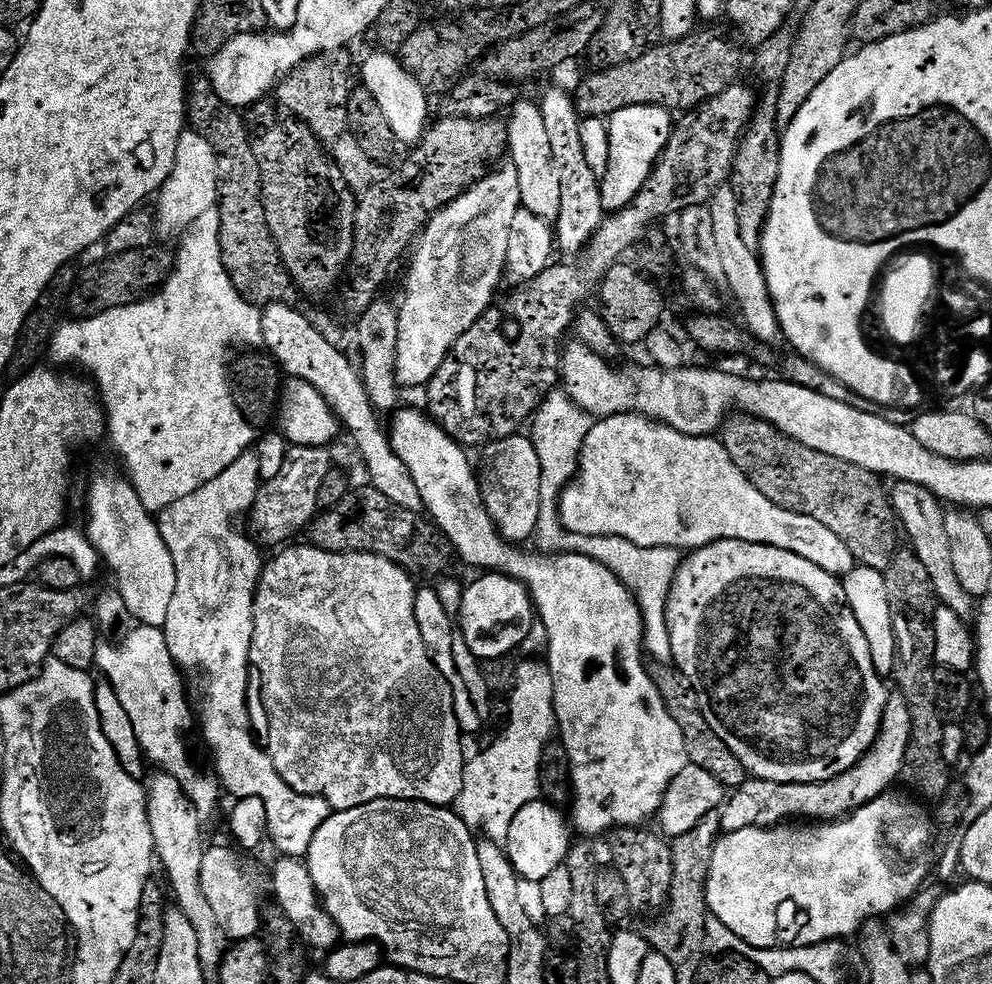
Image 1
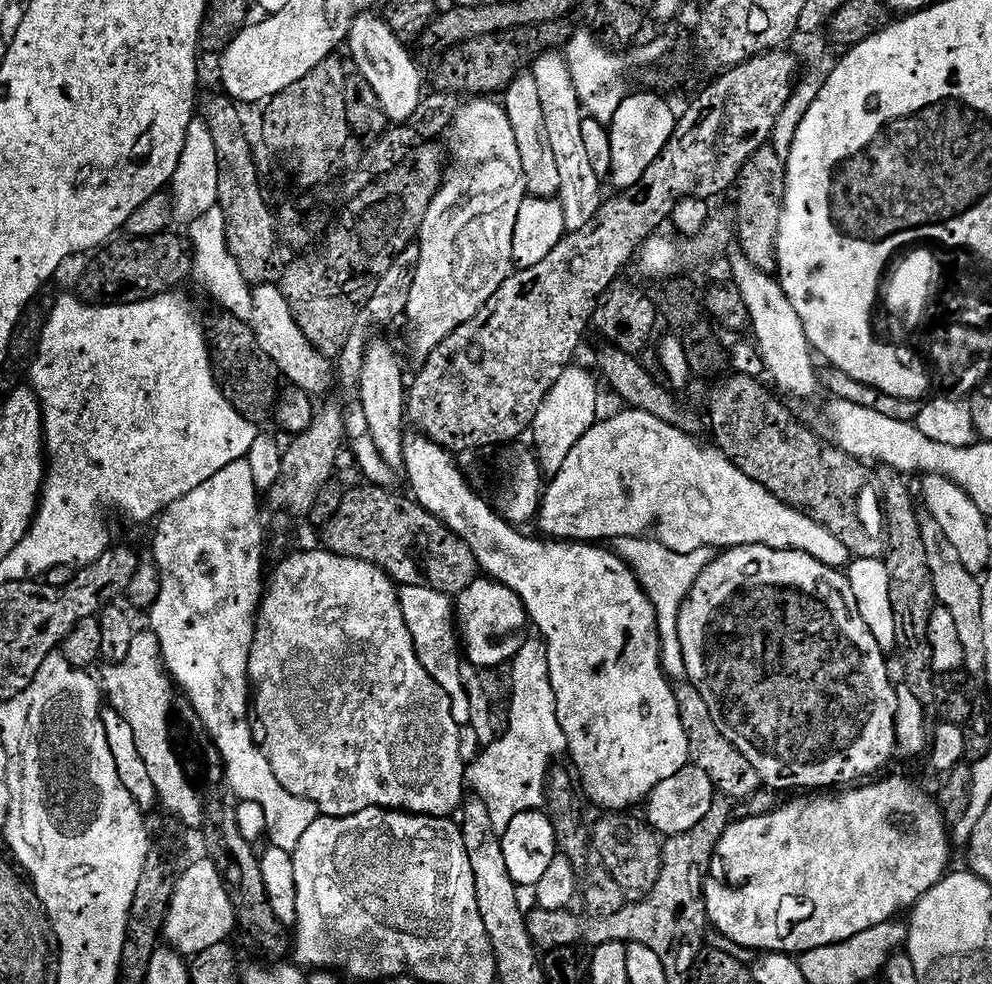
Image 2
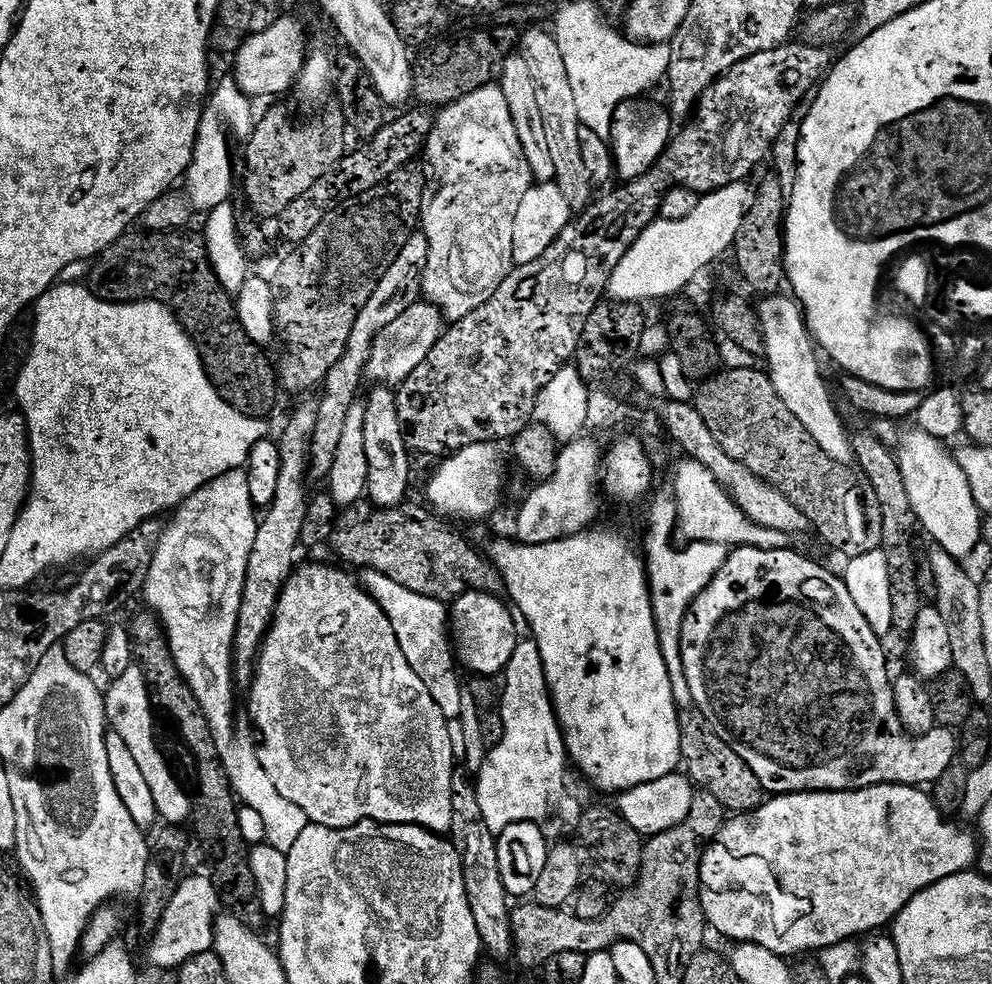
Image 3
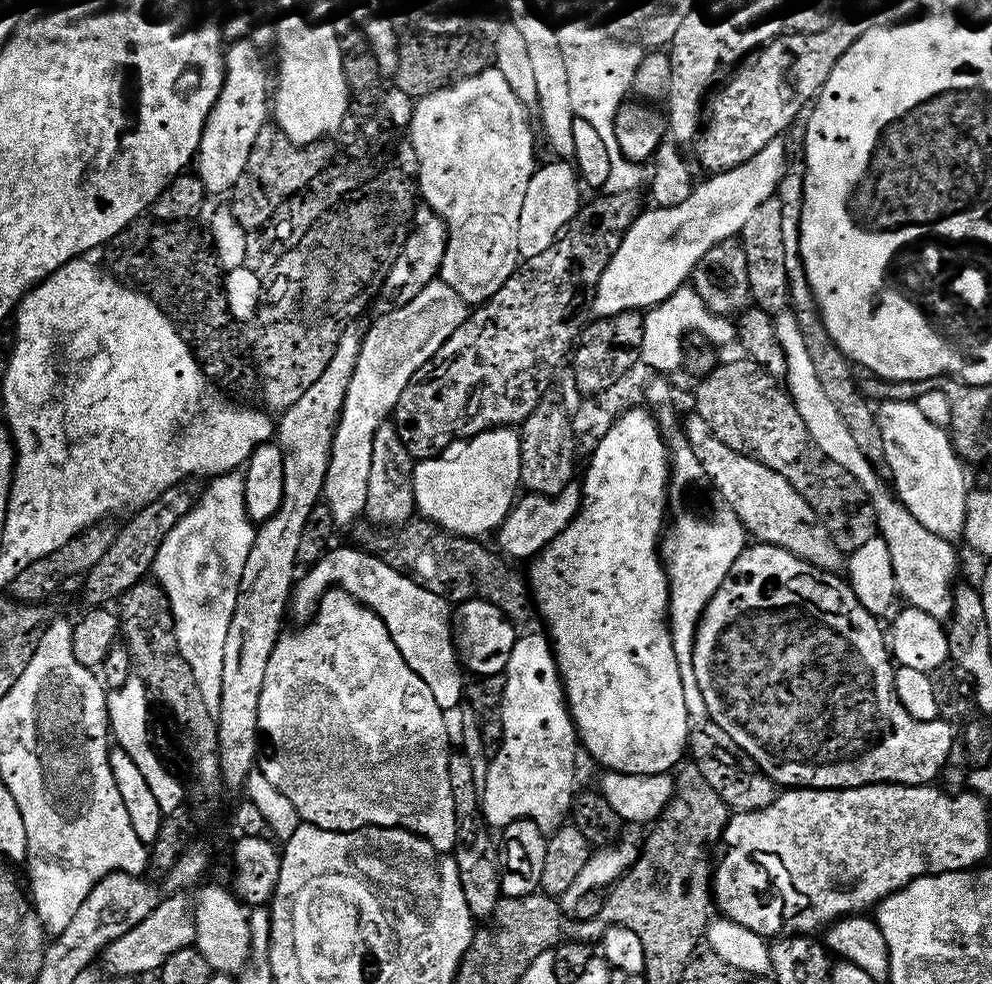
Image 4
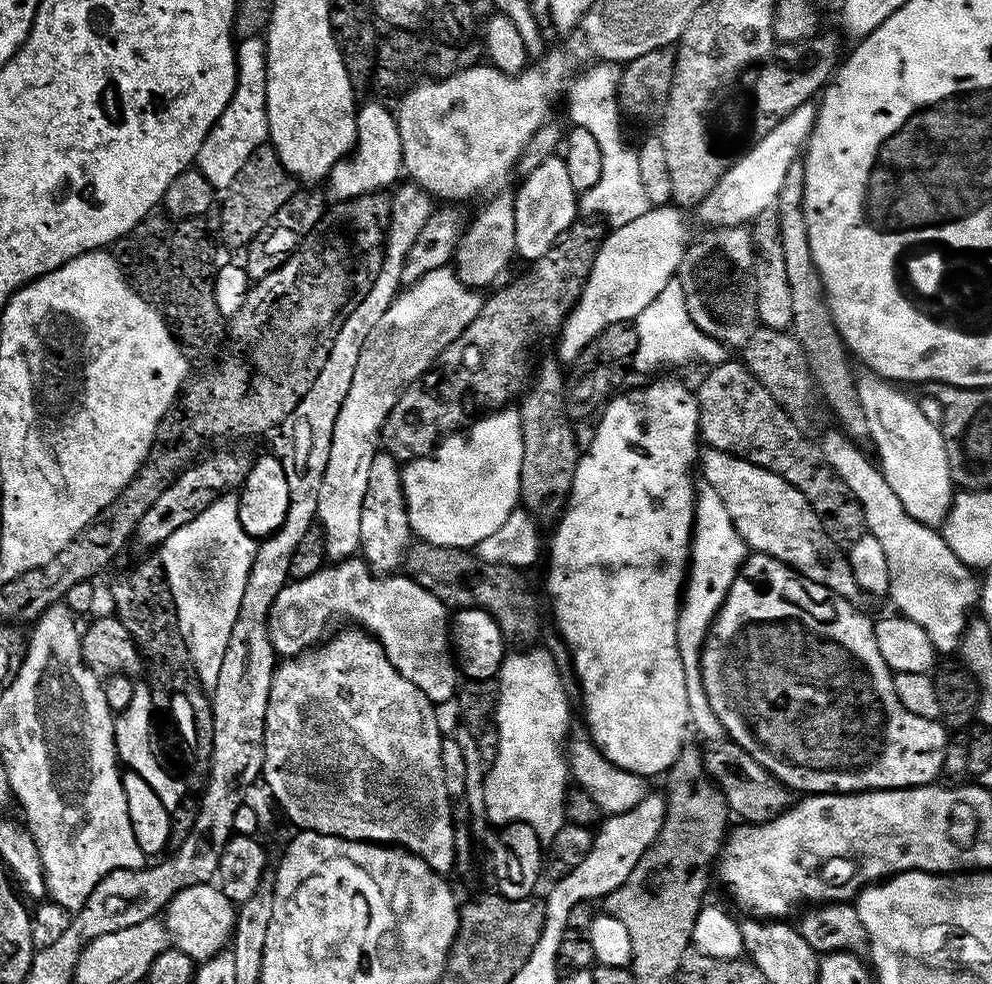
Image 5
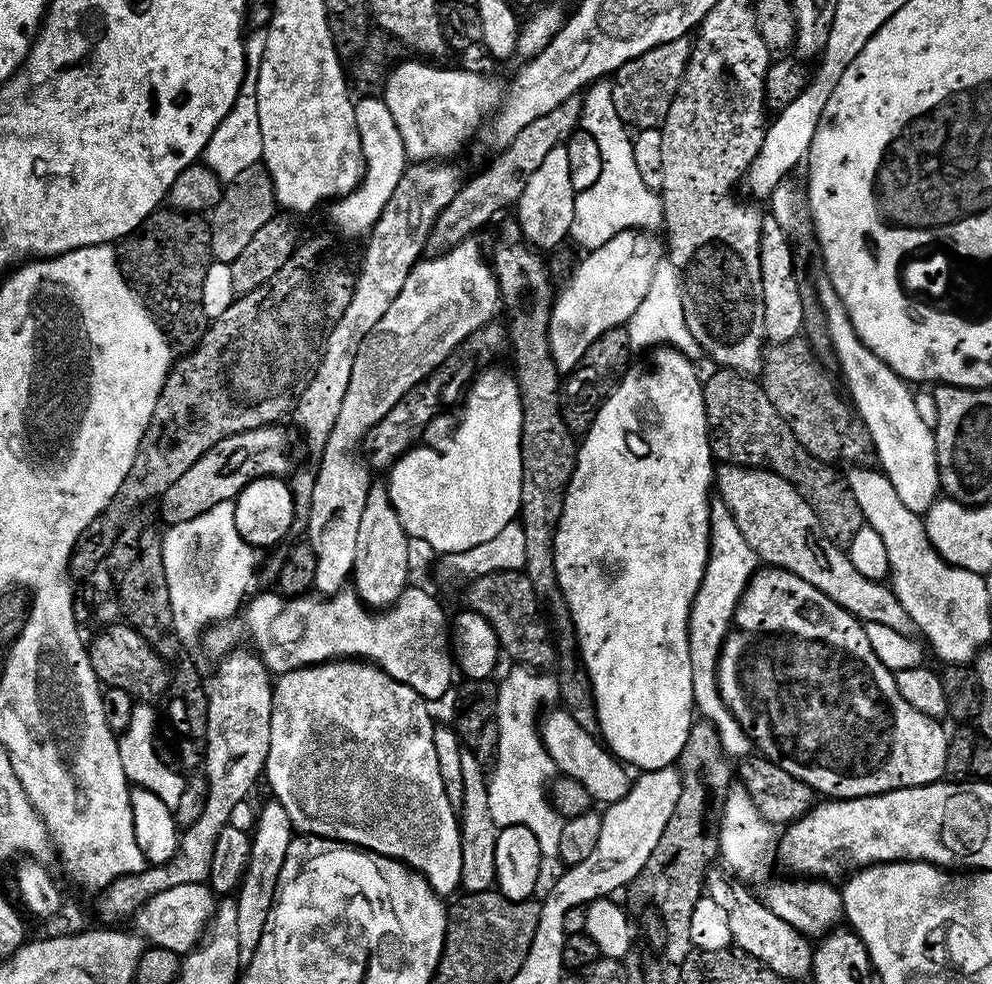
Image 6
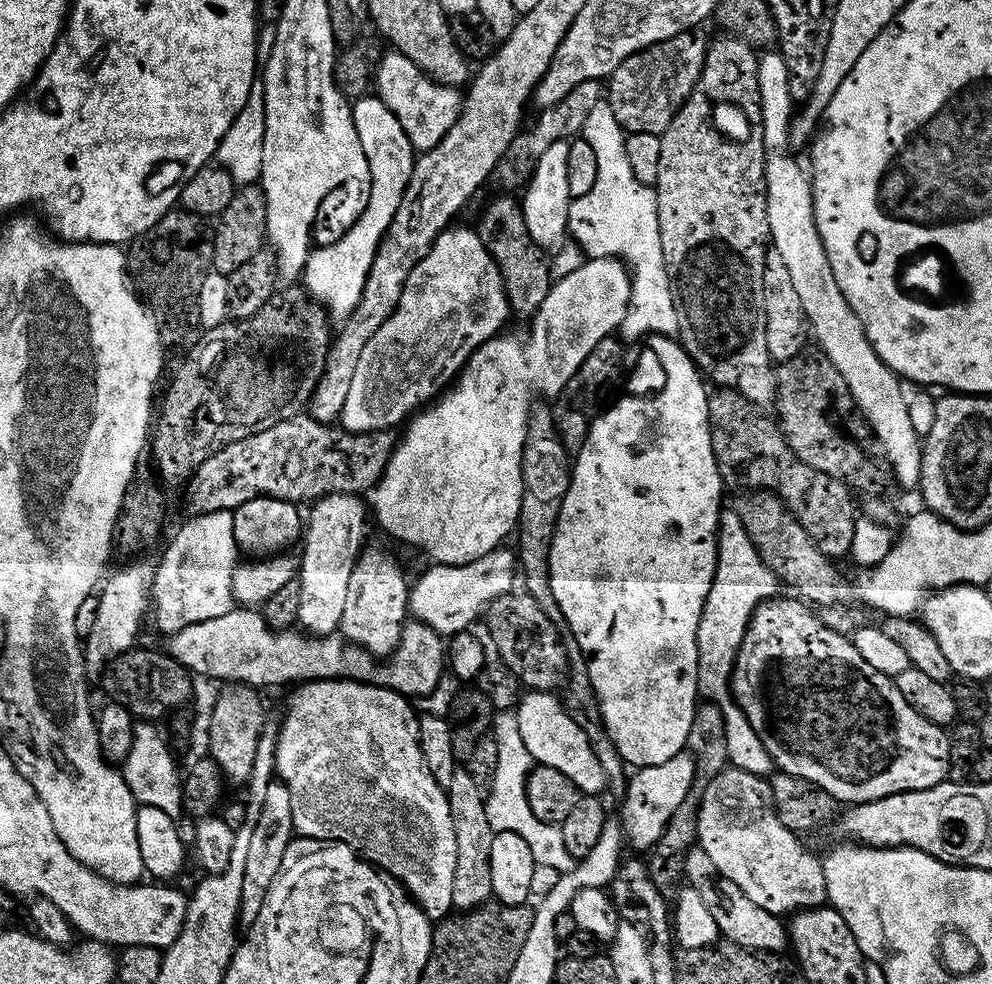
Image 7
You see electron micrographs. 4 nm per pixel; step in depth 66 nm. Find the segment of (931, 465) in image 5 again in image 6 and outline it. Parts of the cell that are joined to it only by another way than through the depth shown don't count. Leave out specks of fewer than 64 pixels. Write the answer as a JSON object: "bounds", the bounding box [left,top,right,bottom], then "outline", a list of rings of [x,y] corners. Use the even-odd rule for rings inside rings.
{"bounds":[816,276,942,514],"outline":[[[826,276],[820,277],[816,300],[827,318],[832,351],[835,359],[840,359],[844,380],[848,383],[847,395],[850,400],[852,395],[851,403],[859,419],[860,416],[864,419],[864,424],[876,443],[876,452],[880,455],[879,467],[910,510],[927,514],[942,496],[935,431],[926,426],[926,422],[922,422],[922,418],[919,417],[913,389],[858,338],[838,292]]]}

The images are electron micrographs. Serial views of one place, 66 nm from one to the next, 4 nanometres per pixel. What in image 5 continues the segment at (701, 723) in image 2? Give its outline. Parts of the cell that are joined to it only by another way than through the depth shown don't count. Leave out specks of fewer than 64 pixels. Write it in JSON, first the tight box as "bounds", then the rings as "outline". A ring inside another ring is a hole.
{"bounds":[703,742,793,825],"outline":[[[712,742],[703,749],[708,775],[720,785],[729,809],[749,825],[762,824],[792,807],[793,793],[770,770],[763,768],[746,750],[731,742]]]}

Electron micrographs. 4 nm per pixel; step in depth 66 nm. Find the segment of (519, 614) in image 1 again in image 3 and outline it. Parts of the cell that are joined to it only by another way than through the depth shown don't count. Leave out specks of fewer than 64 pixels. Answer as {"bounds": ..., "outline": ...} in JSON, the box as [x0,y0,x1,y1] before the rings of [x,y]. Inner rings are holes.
{"bounds":[450,590,518,677],"outline":[[[481,590],[457,596],[450,604],[450,633],[457,661],[476,672],[477,677],[501,675],[518,643],[517,617],[513,609],[507,603],[504,605],[500,598],[499,595]]]}

